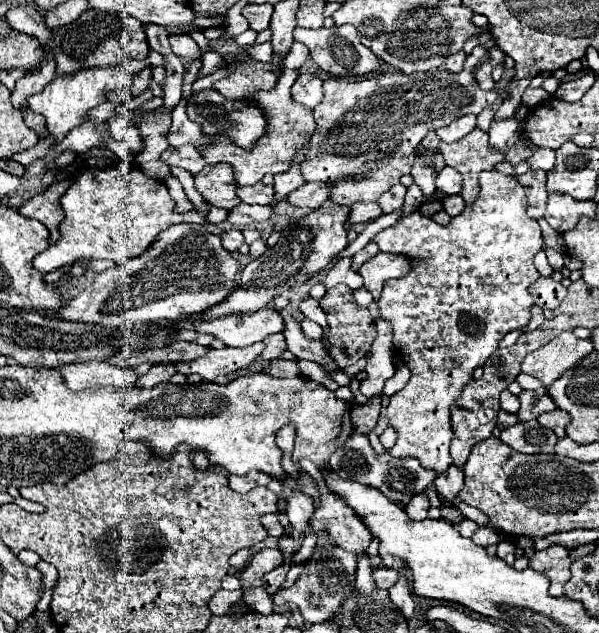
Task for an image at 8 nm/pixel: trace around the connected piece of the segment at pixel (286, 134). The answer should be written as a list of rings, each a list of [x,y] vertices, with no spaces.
[[[295,40],[293,46],[291,46],[291,50],[289,50],[289,54],[281,62],[281,76],[279,76],[275,88],[269,90],[269,92],[259,92],[259,94],[253,96],[253,100],[259,104],[259,108],[265,112],[265,116],[269,120],[269,128],[261,136],[257,148],[243,150],[243,148],[237,148],[225,136],[213,136],[211,144],[203,150],[205,162],[209,162],[209,164],[217,164],[217,162],[231,164],[239,186],[255,184],[265,174],[277,174],[277,172],[285,170],[285,162],[289,162],[289,158],[293,156],[295,148],[299,148],[313,134],[313,128],[315,128],[313,111],[309,110],[309,108],[303,108],[303,106],[297,106],[293,102],[291,94],[289,94],[289,90],[291,90],[291,86],[293,86],[293,82],[297,78],[297,70],[303,66],[303,62],[307,58],[309,58],[309,50],[305,48],[305,44],[301,44],[301,42]]]

